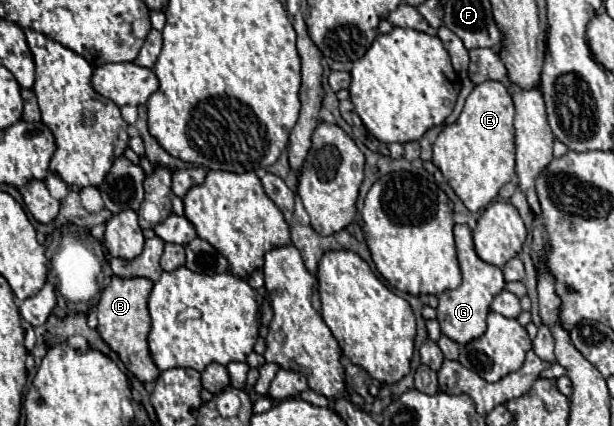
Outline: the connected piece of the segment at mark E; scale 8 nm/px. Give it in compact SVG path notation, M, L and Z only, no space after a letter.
M484 81L468 95L456 123L446 125L434 141L432 163L442 171L454 193L474 213L484 209L508 181L516 181L514 171L514 103L500 81Z

